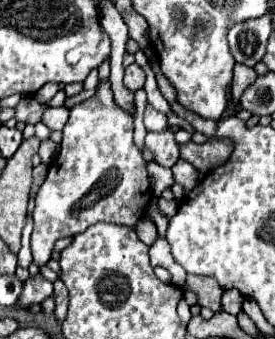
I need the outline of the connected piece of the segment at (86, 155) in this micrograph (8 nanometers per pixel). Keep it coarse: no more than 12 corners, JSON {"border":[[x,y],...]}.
{"border":[[108,80],[70,110],[32,212],[32,258],[152,202]]}

